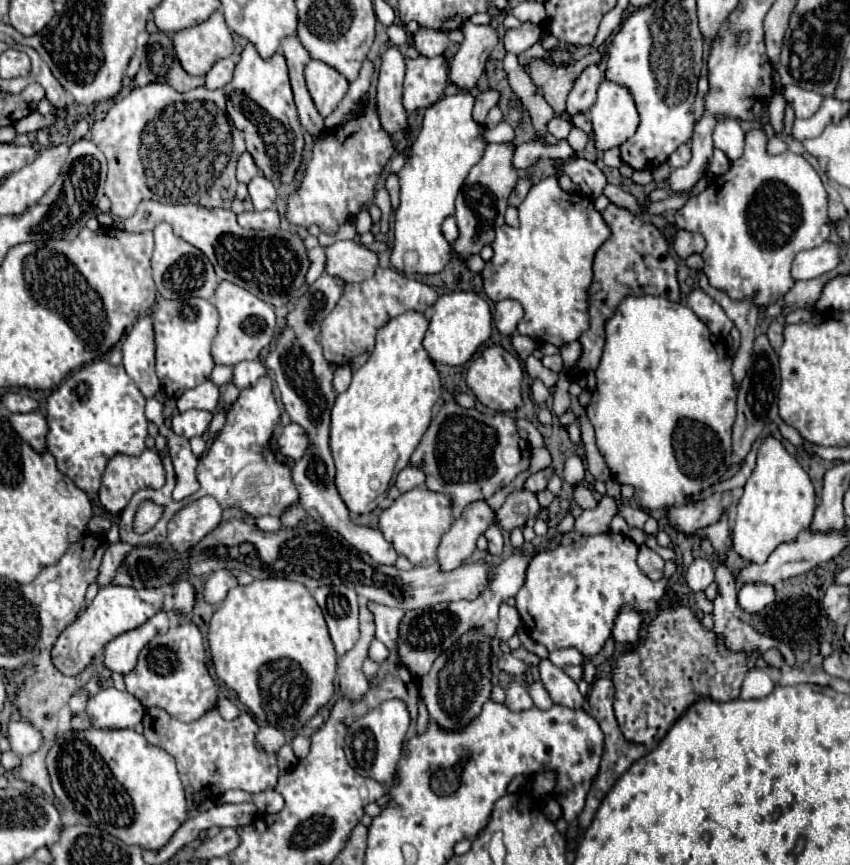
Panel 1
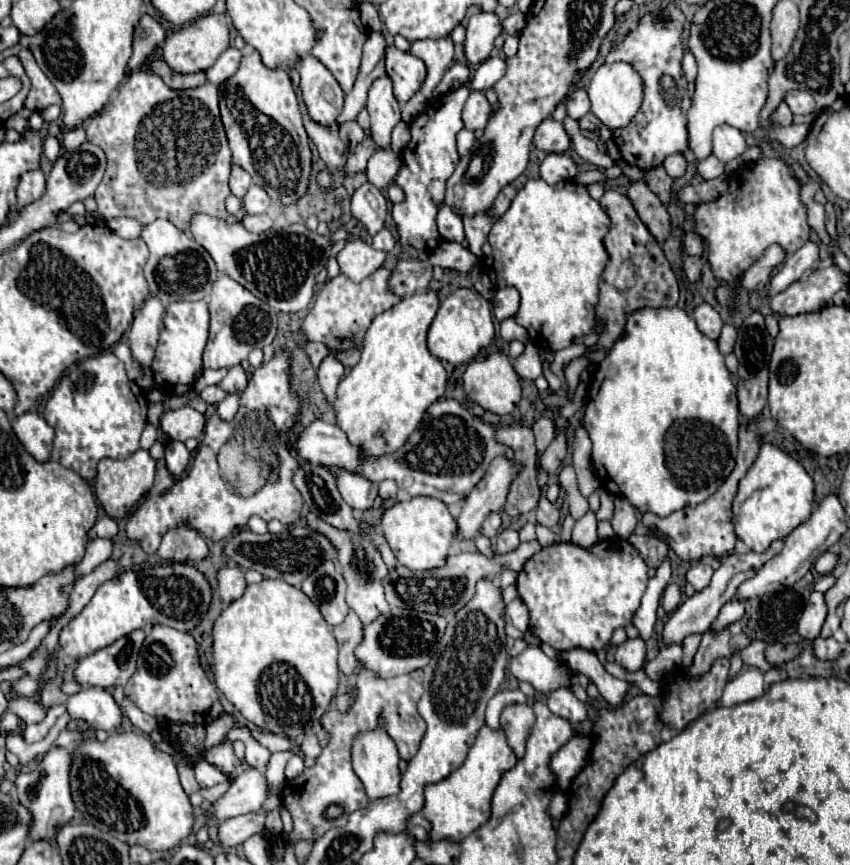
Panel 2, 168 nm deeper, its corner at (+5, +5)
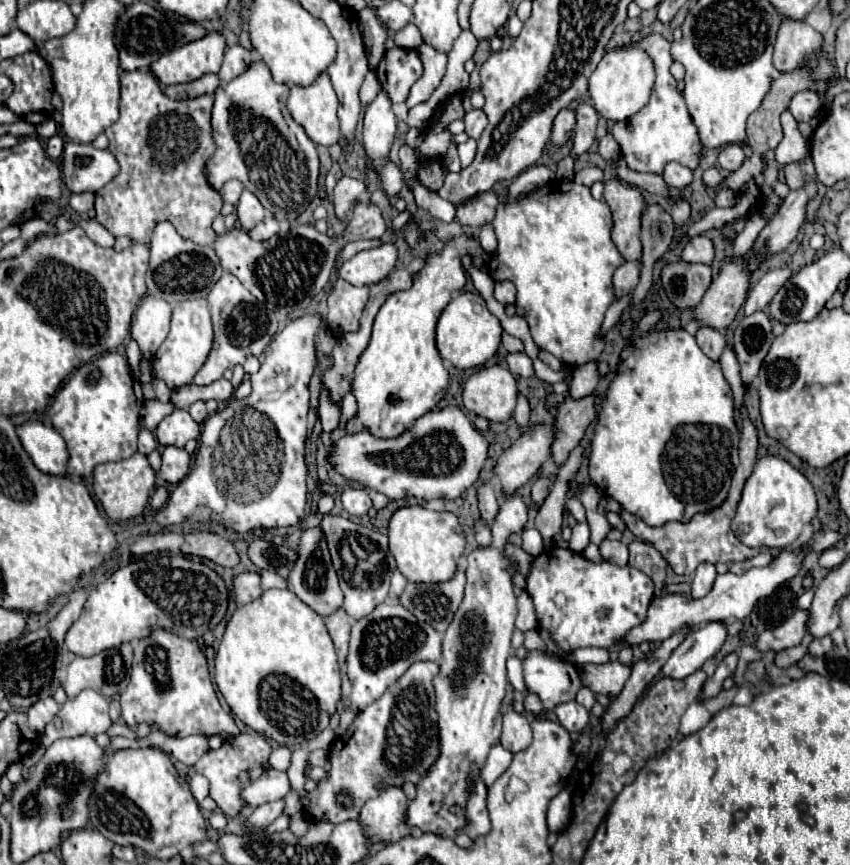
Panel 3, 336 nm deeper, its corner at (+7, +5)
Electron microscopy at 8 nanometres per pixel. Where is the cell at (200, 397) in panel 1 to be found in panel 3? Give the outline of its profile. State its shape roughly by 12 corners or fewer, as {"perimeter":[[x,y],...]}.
{"perimeter":[[202,401],[192,403],[188,413],[194,421],[202,423],[208,411]]}

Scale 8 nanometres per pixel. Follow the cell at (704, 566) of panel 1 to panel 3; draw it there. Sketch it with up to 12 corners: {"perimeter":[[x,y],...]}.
{"perimeter":[[702,563],[692,579],[692,597],[700,599],[712,587],[716,569]]}

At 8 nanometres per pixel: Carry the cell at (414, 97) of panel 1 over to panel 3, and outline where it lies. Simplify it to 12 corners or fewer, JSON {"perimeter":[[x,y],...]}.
{"perimeter":[[388,49],[376,69],[392,103],[406,101],[422,63],[414,49]]}

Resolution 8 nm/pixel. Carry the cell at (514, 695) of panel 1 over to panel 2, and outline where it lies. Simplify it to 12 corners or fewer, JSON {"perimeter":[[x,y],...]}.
{"perimeter":[[508,705],[500,727],[516,757],[534,725],[530,705]]}

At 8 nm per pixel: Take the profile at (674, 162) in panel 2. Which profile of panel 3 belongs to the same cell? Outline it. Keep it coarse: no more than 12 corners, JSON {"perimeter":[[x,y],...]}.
{"perimeter":[[672,161],[662,177],[672,187],[686,187],[692,181],[688,167]]}

